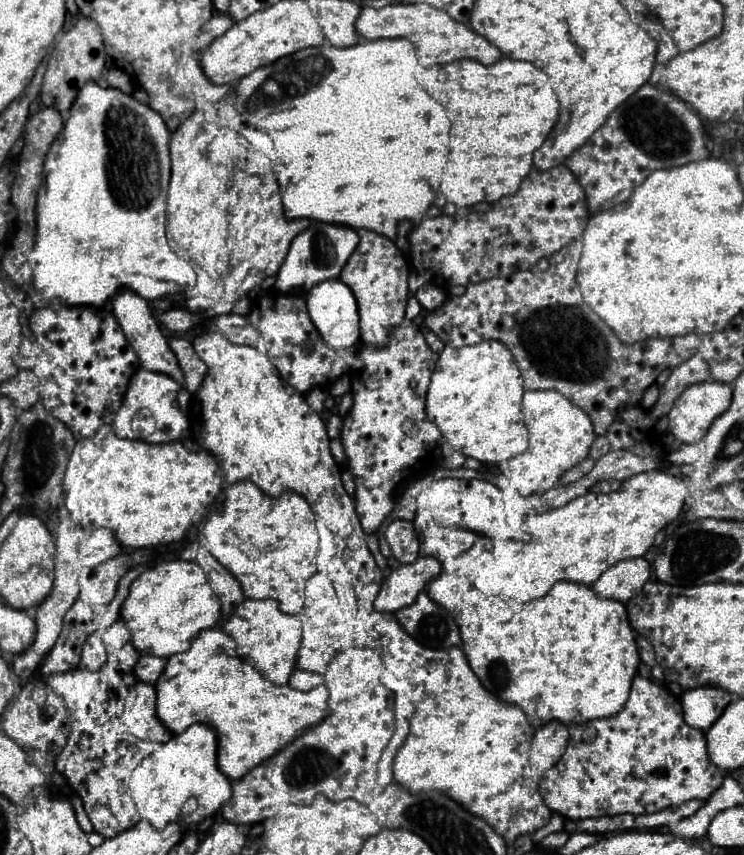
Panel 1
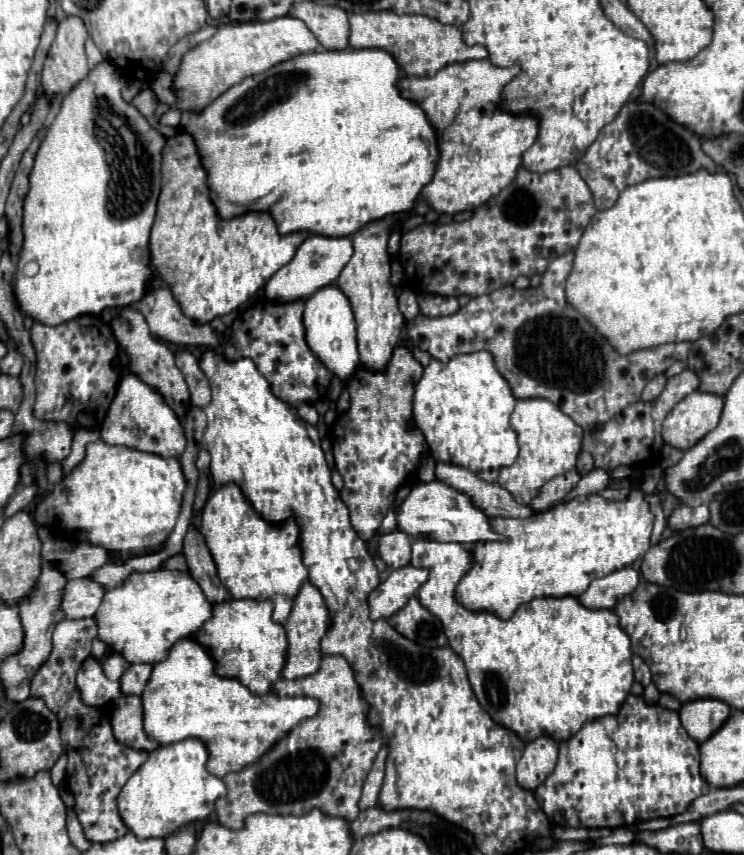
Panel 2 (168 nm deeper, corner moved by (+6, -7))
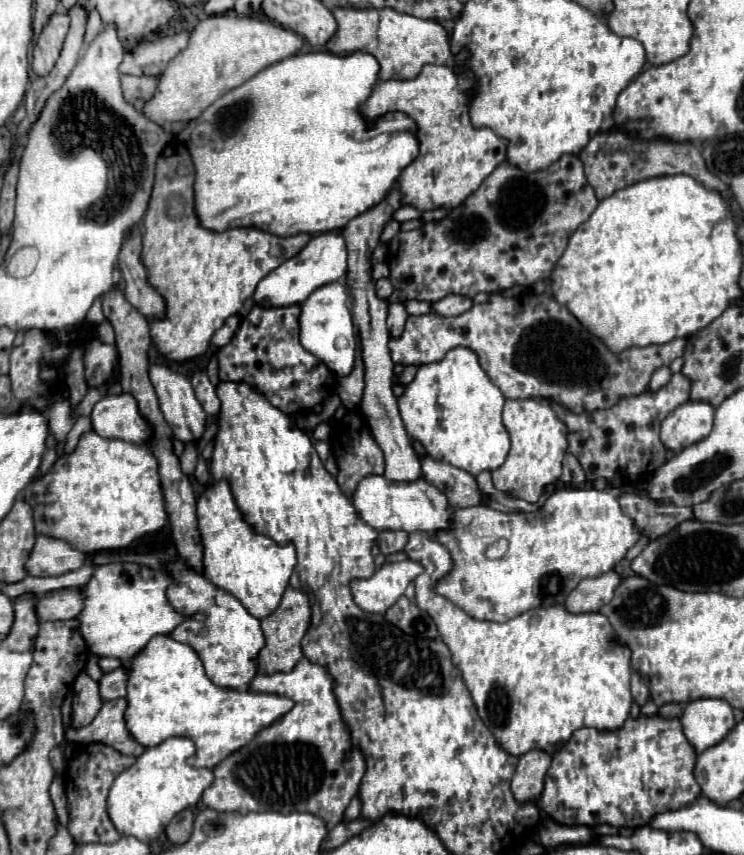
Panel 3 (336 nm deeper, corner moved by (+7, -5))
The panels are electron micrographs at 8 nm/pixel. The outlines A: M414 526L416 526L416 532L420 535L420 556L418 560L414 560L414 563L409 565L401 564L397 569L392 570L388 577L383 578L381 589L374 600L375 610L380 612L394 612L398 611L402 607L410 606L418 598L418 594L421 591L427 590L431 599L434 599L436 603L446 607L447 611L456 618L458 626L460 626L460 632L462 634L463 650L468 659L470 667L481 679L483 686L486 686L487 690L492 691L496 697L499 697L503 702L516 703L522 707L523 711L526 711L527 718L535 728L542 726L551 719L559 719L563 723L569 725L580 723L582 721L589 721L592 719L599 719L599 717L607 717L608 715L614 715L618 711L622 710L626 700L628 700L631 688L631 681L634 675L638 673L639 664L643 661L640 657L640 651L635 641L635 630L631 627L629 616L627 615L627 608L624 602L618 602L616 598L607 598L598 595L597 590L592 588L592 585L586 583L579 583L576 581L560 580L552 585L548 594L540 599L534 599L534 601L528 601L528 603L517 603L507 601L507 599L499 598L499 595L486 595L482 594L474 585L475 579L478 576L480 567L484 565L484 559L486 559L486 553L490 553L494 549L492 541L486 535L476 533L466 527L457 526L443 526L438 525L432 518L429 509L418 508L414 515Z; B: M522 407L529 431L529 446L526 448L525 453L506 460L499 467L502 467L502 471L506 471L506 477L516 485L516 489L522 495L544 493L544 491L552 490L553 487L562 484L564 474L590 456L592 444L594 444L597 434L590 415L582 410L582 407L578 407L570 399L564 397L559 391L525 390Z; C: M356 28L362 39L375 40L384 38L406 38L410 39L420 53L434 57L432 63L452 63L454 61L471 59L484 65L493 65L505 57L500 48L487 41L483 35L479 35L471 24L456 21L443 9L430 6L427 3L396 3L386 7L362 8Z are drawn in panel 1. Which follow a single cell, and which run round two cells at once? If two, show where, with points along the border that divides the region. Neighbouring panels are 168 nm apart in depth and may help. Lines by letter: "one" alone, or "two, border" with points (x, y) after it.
A: two, border (420, 556), (433, 555), (441, 563), (441, 572), (426, 587), (427, 589)
B: one
C: one

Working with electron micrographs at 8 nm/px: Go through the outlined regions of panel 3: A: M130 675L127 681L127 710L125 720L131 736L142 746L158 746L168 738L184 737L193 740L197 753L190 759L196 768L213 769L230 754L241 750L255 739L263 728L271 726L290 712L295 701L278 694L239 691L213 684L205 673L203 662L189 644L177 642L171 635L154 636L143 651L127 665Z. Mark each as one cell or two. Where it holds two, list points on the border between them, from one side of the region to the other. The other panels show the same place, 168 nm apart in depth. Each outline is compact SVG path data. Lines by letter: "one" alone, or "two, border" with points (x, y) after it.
A: one

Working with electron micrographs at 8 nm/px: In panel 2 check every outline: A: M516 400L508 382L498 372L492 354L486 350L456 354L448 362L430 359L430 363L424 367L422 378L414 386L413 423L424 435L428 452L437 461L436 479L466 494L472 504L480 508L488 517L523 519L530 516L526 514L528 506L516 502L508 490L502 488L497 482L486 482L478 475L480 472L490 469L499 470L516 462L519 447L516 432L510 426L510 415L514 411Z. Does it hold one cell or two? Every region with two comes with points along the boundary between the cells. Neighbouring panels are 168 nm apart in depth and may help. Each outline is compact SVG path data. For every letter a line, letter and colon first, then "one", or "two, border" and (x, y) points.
A: two, border (437, 461), (461, 465), (477, 474)

